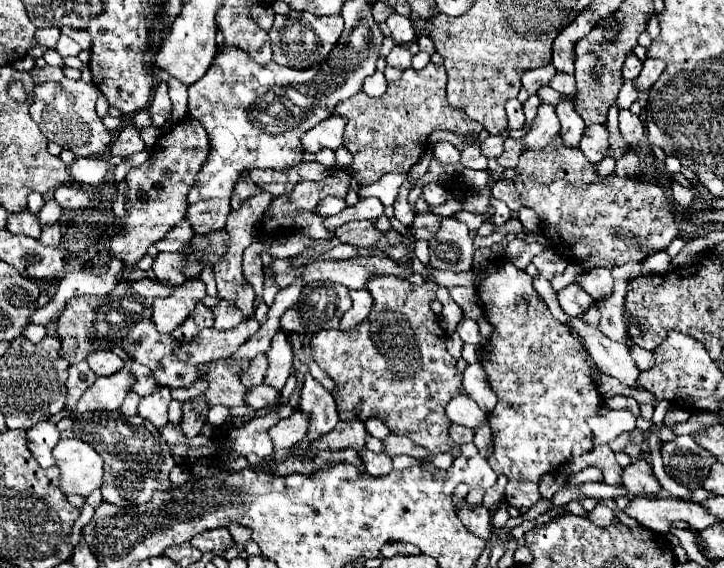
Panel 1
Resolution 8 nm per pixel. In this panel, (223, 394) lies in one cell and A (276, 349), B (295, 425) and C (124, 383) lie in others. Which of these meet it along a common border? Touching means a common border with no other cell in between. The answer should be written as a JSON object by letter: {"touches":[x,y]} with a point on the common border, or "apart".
{"A":"apart","B":"apart","C":"apart"}

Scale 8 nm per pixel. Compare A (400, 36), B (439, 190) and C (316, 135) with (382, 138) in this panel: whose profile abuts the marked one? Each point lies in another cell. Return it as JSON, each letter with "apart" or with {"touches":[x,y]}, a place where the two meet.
{"A":"apart","B":"apart","C":{"touches":[345,126]}}

